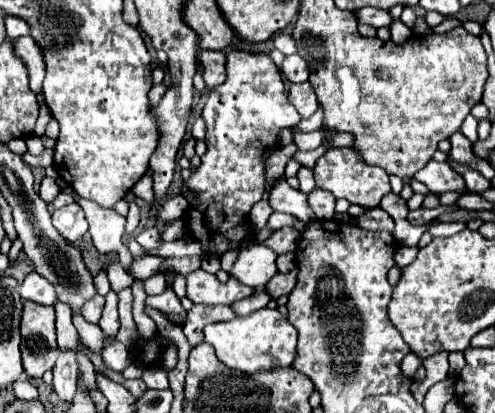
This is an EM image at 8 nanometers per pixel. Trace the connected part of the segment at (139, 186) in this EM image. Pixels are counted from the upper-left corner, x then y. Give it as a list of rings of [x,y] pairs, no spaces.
[[[144,174],[136,184],[134,184],[134,188],[132,188],[132,194],[136,196],[136,198],[142,198],[142,200],[146,200],[148,204],[152,204],[154,202],[154,190],[152,190],[152,176],[148,176],[148,174]]]

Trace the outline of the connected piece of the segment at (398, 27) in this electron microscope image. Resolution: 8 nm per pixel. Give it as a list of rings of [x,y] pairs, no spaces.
[[[395,20],[389,26],[391,40],[396,44],[402,44],[412,37],[412,31],[400,20]]]

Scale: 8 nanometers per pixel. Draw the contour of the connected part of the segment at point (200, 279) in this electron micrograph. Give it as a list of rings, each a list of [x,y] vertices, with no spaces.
[[[202,268],[190,272],[186,276],[186,296],[194,304],[208,304],[208,306],[218,306],[218,304],[232,304],[242,298],[248,298],[254,294],[254,288],[246,288],[244,284],[238,284],[236,280],[228,280],[222,284],[214,274],[204,272]]]

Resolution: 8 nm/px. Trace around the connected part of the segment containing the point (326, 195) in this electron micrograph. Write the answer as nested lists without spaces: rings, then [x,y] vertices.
[[[316,188],[316,190],[308,196],[308,202],[310,202],[314,214],[318,216],[318,220],[332,220],[332,218],[334,218],[334,204],[336,204],[334,194],[330,196],[330,192]]]

